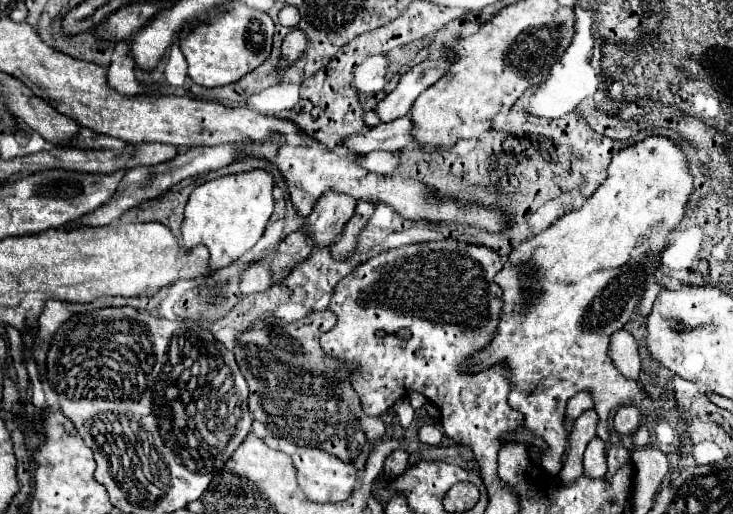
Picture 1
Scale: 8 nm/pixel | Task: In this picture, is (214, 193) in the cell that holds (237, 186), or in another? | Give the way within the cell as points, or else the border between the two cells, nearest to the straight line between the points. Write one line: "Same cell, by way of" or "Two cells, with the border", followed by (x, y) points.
Same cell, by way of (225, 188)

